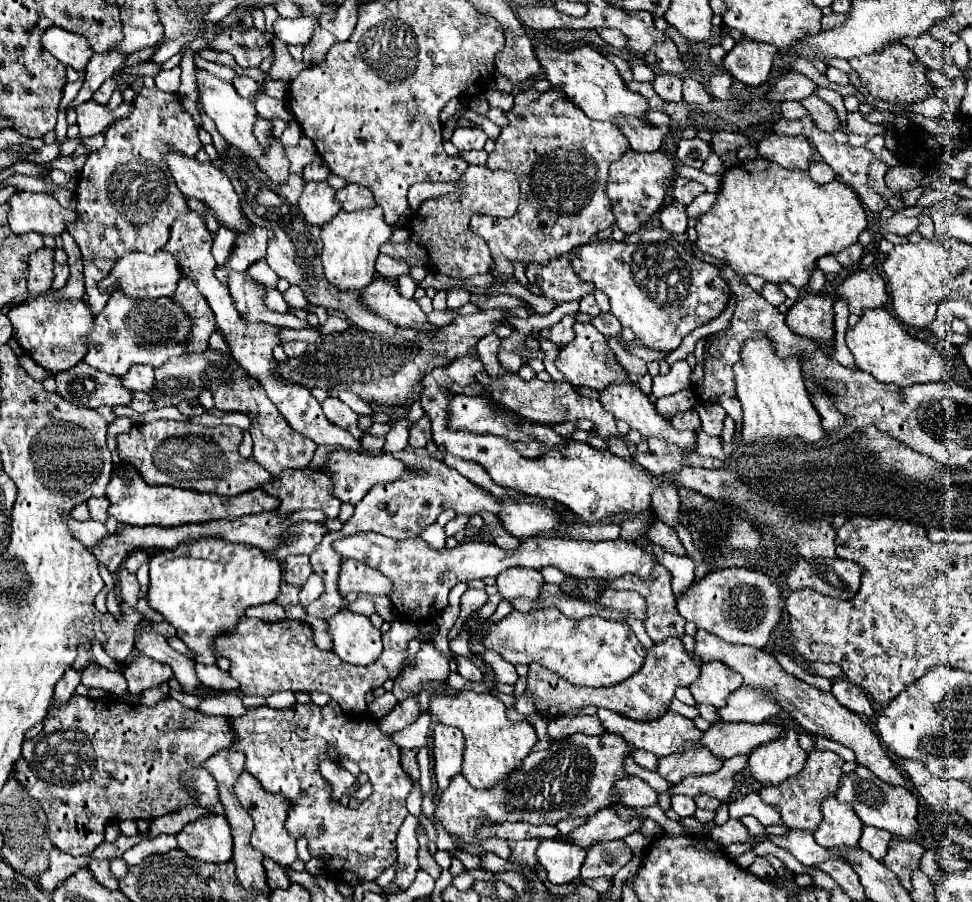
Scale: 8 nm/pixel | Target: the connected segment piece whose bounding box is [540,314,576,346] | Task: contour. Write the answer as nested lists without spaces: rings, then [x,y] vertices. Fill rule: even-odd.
[[[572,314],[572,316],[564,316],[558,324],[550,326],[546,332],[542,330],[540,334],[542,334],[544,338],[556,342],[558,346],[564,346],[564,344],[568,344],[568,342],[574,340],[574,330],[572,330],[572,324],[574,324],[574,322],[576,322],[576,316],[574,316],[574,314]]]

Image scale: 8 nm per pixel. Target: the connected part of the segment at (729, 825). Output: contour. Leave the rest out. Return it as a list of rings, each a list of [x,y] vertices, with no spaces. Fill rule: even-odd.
[[[730,818],[726,824],[712,828],[712,830],[710,830],[710,836],[712,836],[712,840],[714,840],[716,844],[720,844],[722,848],[726,848],[726,846],[732,844],[732,842],[746,842],[746,840],[750,838],[746,826],[744,826],[740,820],[732,820],[732,818]]]

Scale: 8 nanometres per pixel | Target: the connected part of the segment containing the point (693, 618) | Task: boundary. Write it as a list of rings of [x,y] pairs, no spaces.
[[[724,568],[708,572],[702,580],[694,580],[686,592],[676,598],[676,608],[688,622],[726,642],[764,648],[770,632],[782,618],[782,590],[760,570]]]

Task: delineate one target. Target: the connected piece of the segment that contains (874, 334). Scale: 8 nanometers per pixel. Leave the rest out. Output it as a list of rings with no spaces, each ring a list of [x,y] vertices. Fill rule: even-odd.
[[[884,308],[864,310],[860,322],[846,332],[846,344],[854,354],[856,368],[872,374],[880,382],[894,382],[898,386],[942,382],[948,370],[944,356],[936,348],[918,338],[912,338],[902,322]]]

